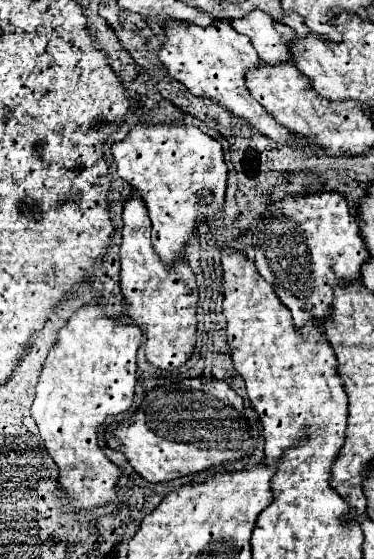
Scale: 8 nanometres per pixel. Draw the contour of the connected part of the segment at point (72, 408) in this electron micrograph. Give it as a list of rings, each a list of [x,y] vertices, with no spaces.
[[[98,305],[78,309],[68,323],[58,331],[58,341],[50,349],[44,369],[38,379],[36,399],[32,403],[32,417],[40,429],[48,455],[60,469],[60,489],[68,495],[74,511],[90,511],[112,503],[118,493],[122,469],[116,467],[98,445],[98,427],[108,419],[130,409],[136,385],[136,351],[142,341],[142,331],[134,325],[122,325],[106,317]]]

